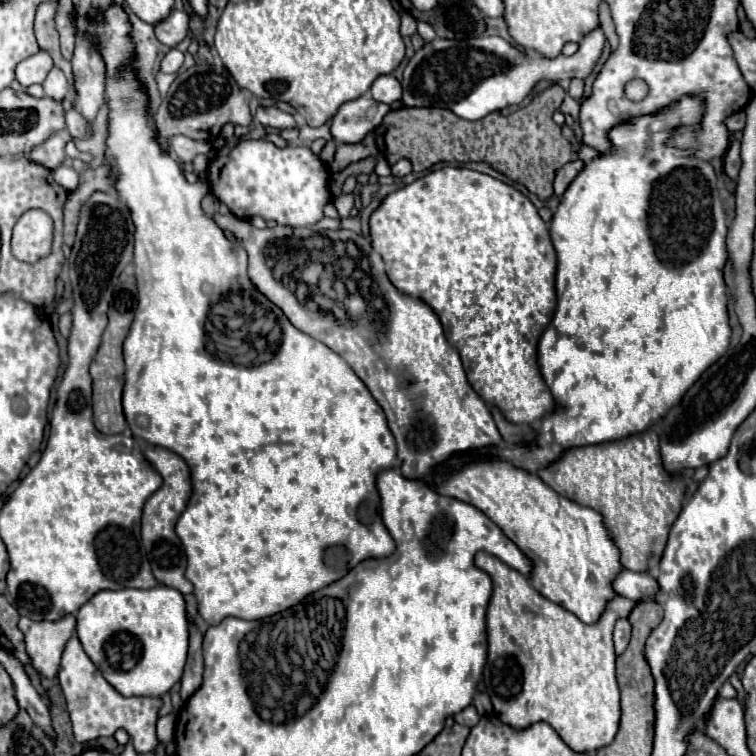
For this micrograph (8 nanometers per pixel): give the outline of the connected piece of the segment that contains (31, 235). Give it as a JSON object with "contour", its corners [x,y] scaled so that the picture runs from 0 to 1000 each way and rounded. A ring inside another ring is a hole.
{"contour":[[[37,278],[19,299],[16,336],[32,347],[48,347],[66,333],[69,288],[56,278]]]}

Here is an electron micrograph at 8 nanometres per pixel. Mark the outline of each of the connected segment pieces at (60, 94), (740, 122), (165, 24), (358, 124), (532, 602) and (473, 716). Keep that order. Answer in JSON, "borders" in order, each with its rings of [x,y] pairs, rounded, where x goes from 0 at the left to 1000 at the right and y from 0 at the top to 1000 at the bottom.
{"borders":[[[[69,90],[69,95],[63,98],[63,103],[58,106],[56,114],[58,114],[61,127],[74,132],[74,135],[82,135],[90,124],[90,106],[82,98],[82,93],[77,93],[77,90]]],[[[974,148],[974,151],[968,151],[966,156],[958,159],[958,167],[960,167],[966,175],[979,175],[979,172],[984,169],[984,159],[987,159],[984,148]]],[[[228,13],[214,29],[209,29],[204,34],[206,50],[214,58],[230,63],[233,58],[238,58],[246,50],[246,45],[249,45],[249,29],[251,29],[249,16],[243,16],[243,13]]],[[[476,127],[447,143],[437,159],[437,177],[450,190],[474,190],[503,167],[513,148],[513,138]]],[[[643,730],[630,733],[630,749],[651,762],[653,783],[643,810],[644,873],[640,881],[640,905],[651,926],[653,942],[661,952],[680,966],[696,966],[709,955],[725,955],[735,971],[767,997],[786,997],[796,987],[804,987],[820,955],[820,910],[815,902],[815,865],[810,849],[810,833],[815,817],[831,815],[839,796],[817,788],[812,791],[791,825],[772,825],[757,810],[717,791],[680,751],[669,749],[656,735]]],[[[619,934],[619,937],[614,937],[611,942],[606,942],[606,944],[601,947],[601,952],[603,952],[606,958],[611,958],[611,960],[624,963],[624,960],[630,960],[630,958],[632,958],[635,947],[632,947],[632,942],[630,942],[630,937],[627,937],[627,934]]]]}

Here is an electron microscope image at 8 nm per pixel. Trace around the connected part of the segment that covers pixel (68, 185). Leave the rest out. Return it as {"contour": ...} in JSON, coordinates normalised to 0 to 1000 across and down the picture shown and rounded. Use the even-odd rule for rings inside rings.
{"contour":[[[82,217],[82,220],[70,225],[70,230],[73,239],[79,243],[82,249],[87,249],[90,254],[98,254],[98,251],[103,249],[106,233],[103,233],[103,228],[101,228],[98,222]],[[95,233],[98,233],[98,235],[95,235]]]}

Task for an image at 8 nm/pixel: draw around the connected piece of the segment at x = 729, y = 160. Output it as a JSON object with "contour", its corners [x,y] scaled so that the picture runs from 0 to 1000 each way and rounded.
{"contour":[[[971,185],[971,188],[966,190],[966,196],[960,198],[960,204],[958,204],[958,228],[960,228],[968,238],[974,238],[976,225],[979,225],[979,188]]]}

